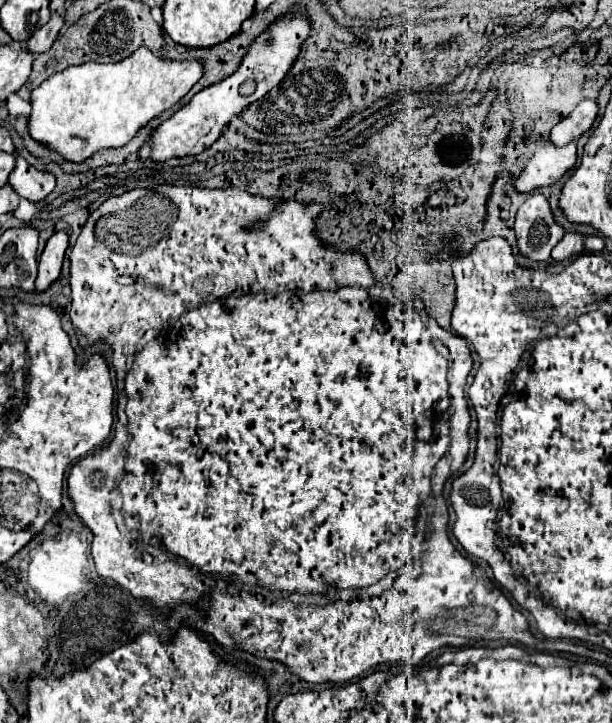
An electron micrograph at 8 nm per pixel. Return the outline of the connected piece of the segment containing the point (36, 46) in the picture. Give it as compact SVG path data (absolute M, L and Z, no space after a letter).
M52 12L50 22L48 22L46 26L42 26L40 30L36 30L36 32L30 36L26 48L28 48L32 54L46 52L46 50L52 46L52 42L56 40L56 36L58 36L58 32L60 32L62 26L64 26L64 16L58 14L58 12Z

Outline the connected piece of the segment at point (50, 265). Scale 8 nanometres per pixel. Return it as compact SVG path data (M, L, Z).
M60 230L60 232L54 232L40 256L40 262L38 262L38 278L36 278L36 290L42 292L46 290L58 276L60 276L60 268L62 268L62 260L64 260L64 254L66 254L66 248L68 248L68 232Z

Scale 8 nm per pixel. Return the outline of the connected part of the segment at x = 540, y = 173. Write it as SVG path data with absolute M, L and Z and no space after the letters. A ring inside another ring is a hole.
M570 140L566 146L554 146L552 142L544 144L534 152L526 162L524 170L516 180L518 192L532 192L540 186L550 186L558 182L572 166L576 164L576 142Z

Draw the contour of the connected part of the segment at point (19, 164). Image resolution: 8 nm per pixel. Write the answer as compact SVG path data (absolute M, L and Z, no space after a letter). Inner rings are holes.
M14 152L16 156L16 168L10 174L10 184L14 190L30 200L30 202L40 202L44 200L56 186L56 178L50 172L36 170L26 162L26 158L20 152Z

